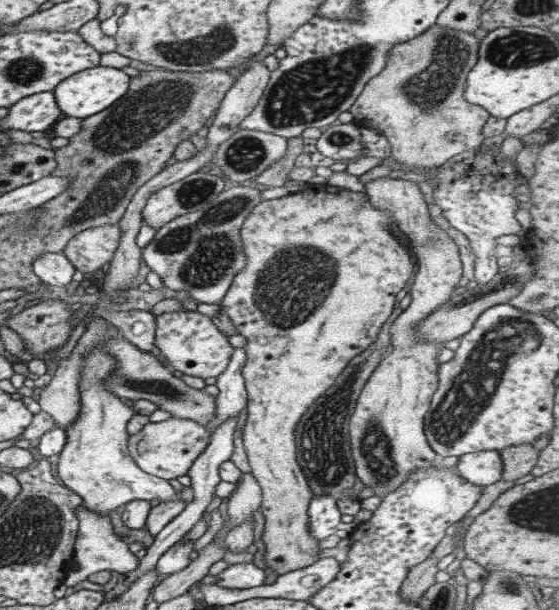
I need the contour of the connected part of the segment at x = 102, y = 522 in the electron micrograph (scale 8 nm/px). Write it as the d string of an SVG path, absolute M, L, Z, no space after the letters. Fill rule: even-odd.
M81 504L76 505L74 514L78 520L78 531L76 539L74 539L73 561L79 567L77 570L70 570L61 583L66 587L72 587L80 581L84 581L89 575L102 570L109 570L111 573L116 572L120 575L129 573L138 566L139 559L128 550L128 546L121 539L113 534L108 517L100 517L100 515L96 515L96 511L88 511Z

